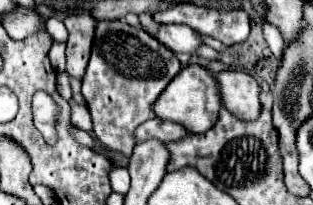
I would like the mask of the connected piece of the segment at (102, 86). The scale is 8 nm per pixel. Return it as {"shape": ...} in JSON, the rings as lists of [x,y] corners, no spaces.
{"shape":[[[98,21],[92,57],[82,79],[82,95],[92,115],[96,139],[114,151],[130,155],[136,145],[134,129],[154,117],[150,105],[180,69],[176,55],[142,27],[132,27],[126,21]]]}

